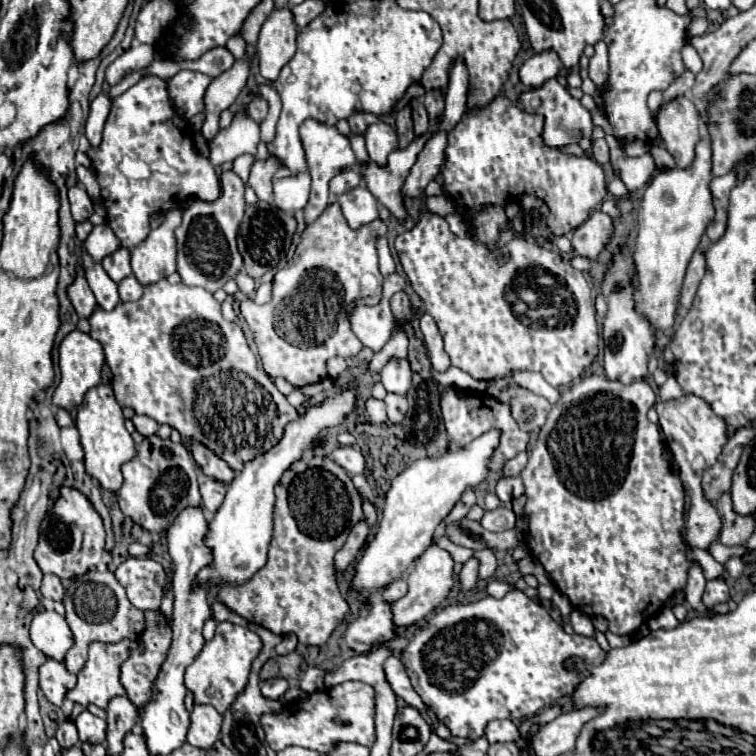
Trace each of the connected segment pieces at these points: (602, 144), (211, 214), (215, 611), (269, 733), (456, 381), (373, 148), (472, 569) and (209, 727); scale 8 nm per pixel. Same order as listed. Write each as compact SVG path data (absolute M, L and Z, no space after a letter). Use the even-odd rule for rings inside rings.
M596 139L596 141L592 141L592 153L594 153L594 157L596 157L596 161L598 161L600 165L608 163L608 161L610 161L610 149L608 149L606 139Z
M222 173L222 193L216 201L192 201L182 213L182 225L176 229L178 273L190 287L204 287L214 293L242 269L242 257L236 247L238 225L244 217L244 181L236 173Z
M214 601L211 606L212 609L212 617L214 617L214 621L230 621L230 623L236 623L236 625L248 625L248 621L244 619L244 617L240 617L240 615L236 615L234 611L230 611L230 609L226 609L222 603L218 603L218 601Z
M348 681L328 691L312 693L308 701L298 703L294 707L286 707L280 713L266 713L260 717L260 723L266 733L266 743L274 751L282 751L290 745L298 745L320 753L328 753L340 741L354 741L372 747L372 743L376 741L374 713L376 713L374 687L362 681Z
M450 367L446 372L437 372L432 369L433 378L441 385L456 385L464 390L483 393L489 386L487 381L473 379L470 375L456 367Z
M384 121L368 125L368 129L364 133L364 139L366 139L366 149L368 149L370 159L376 161L378 165L386 165L388 153L398 147L396 131Z
M470 557L466 563L464 563L464 567L462 567L462 571L460 571L460 583L462 583L462 589L466 591L466 589L472 589L474 585L476 585L476 579L478 579L478 559L476 557Z
M194 705L190 715L188 743L200 749L210 749L220 735L222 715L212 705Z

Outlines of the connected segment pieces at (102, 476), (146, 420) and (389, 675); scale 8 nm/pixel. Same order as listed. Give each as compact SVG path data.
M100 383L86 393L84 405L78 407L76 427L80 431L82 447L86 453L86 459L84 459L86 471L100 483L100 487L110 489L110 491L118 491L122 487L120 465L130 461L136 455L136 449L134 449L132 435L124 427L122 407L116 403L110 383Z
M134 415L132 417L132 421L134 421L134 427L136 427L136 431L140 433L140 435L144 435L144 437L148 437L148 435L154 435L156 431L158 431L158 423L154 421L154 419L150 419L150 417L144 417L144 415Z
M388 657L388 659L384 661L384 673L386 673L386 679L388 679L392 691L394 691L398 697L402 697L408 705L416 707L416 709L426 717L426 705L422 703L420 695L416 695L412 683L410 683L406 671L404 671L404 665L400 663L398 657Z

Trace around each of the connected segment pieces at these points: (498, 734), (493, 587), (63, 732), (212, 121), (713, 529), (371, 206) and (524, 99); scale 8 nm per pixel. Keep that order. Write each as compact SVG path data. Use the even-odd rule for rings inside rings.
M492 721L488 723L488 727L484 729L484 737L488 739L490 745L500 743L500 741L516 741L518 735L518 727L512 721Z
M494 579L494 581L488 583L486 593L492 595L492 597L496 597L496 599L502 599L510 589L514 589L512 583L506 583L506 581L498 581L498 579Z
M66 717L60 723L60 727L56 731L56 739L58 739L60 747L72 747L78 743L78 731L76 731L76 723L72 717Z
M234 61L234 67L224 71L220 77L212 79L204 95L204 125L202 135L210 141L218 133L218 119L224 109L228 109L246 85L250 75L250 61Z
M702 489L700 491L688 491L690 497L690 509L686 511L686 529L684 529L684 541L690 547L708 549L708 545L718 537L720 531L720 515L716 507L708 501L704 501Z
M364 187L344 193L344 217L352 229L358 229L378 217L378 199Z
M548 79L538 89L522 91L518 95L518 103L530 115L538 113L538 115L544 117L542 139L544 139L544 143L548 143L552 147L560 147L560 145L568 145L568 143L578 143L582 137L590 137L590 133L592 133L590 111L580 103L580 99L572 97L570 91L566 87L562 87L556 79Z

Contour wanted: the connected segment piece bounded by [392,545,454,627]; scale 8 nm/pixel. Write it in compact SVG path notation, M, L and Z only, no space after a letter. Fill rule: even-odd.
M430 545L416 561L414 571L408 575L408 593L392 603L392 613L394 613L394 623L398 627L408 627L414 625L416 621L424 619L428 613L438 609L442 601L448 597L450 589L454 585L454 559L448 551L440 549L438 545Z

